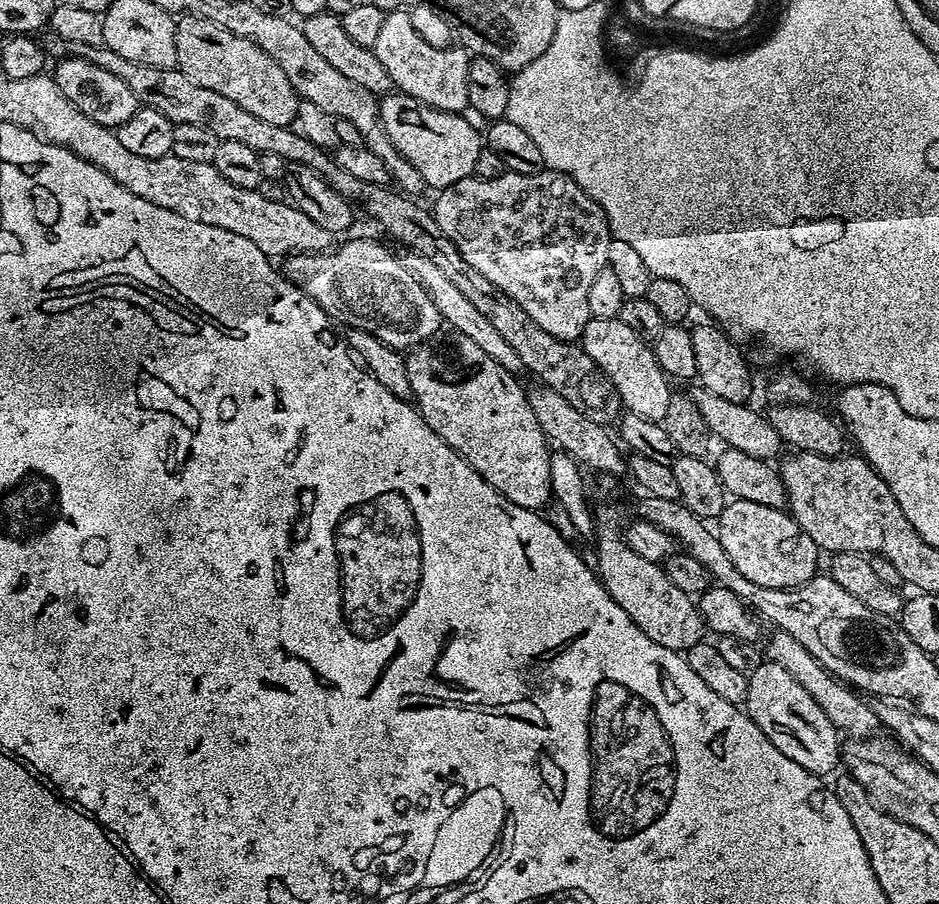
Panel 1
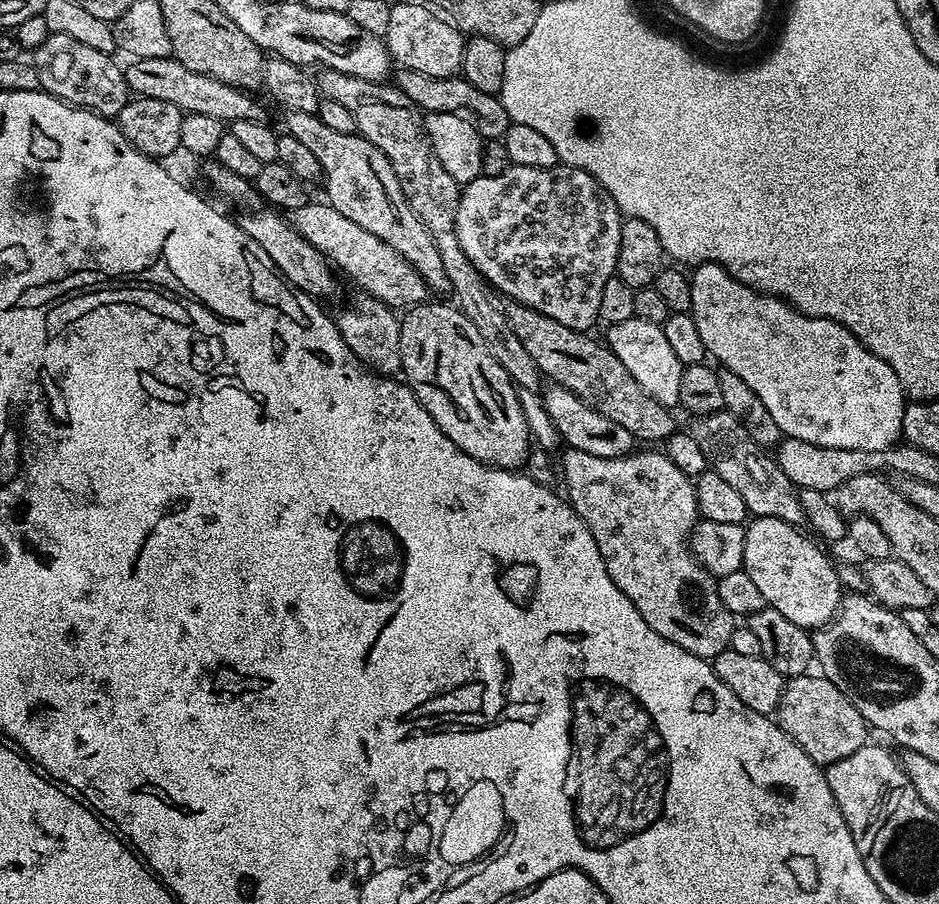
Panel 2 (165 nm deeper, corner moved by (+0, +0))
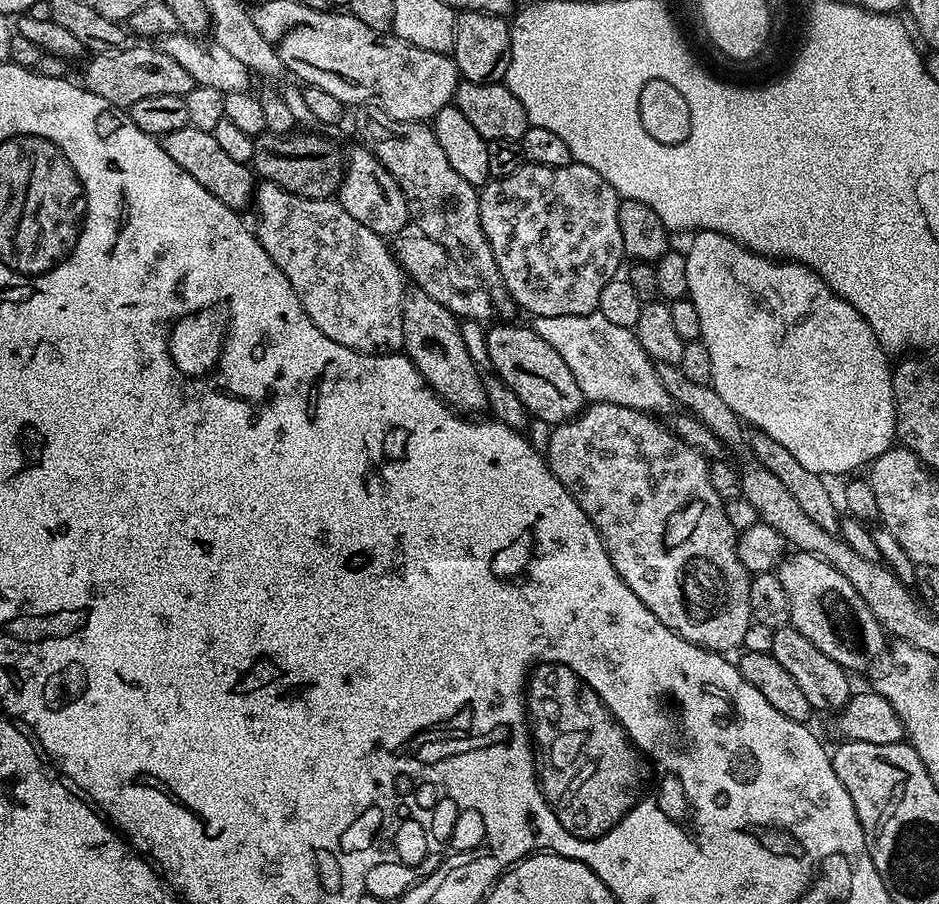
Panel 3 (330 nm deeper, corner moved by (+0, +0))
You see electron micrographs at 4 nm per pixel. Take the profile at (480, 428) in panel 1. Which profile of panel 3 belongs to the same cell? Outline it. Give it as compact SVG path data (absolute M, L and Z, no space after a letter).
M407 283L403 292L403 340L404 352L409 360L415 364L415 368L423 374L428 387L436 393L449 407L460 412L476 414L487 405L485 390L482 386L482 379L477 363L471 358L460 332L459 319L452 312L446 310L440 303L434 302L421 287L416 284Z

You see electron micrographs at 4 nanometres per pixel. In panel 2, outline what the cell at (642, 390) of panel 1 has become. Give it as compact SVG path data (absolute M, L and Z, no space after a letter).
M637 316L626 318L626 322L607 325L606 345L619 361L630 370L630 375L638 382L642 390L668 409L675 409L680 403L678 389L682 387L684 365L678 362L674 350L670 347L663 327L654 322L646 322Z

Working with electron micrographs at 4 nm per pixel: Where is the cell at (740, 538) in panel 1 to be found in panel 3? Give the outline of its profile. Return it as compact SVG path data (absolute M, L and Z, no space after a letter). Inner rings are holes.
M799 550L785 555L778 565L778 575L790 598L791 627L797 628L822 654L834 658L845 670L868 668L884 648L884 627L862 602L862 594L822 558ZM793 555L793 556L792 556Z

